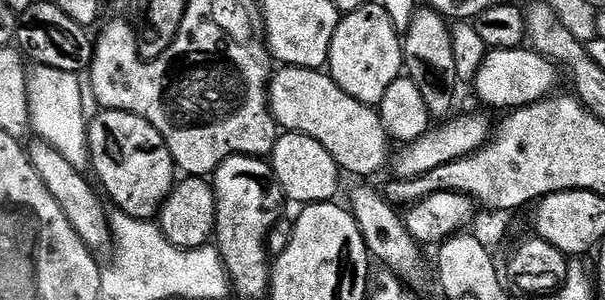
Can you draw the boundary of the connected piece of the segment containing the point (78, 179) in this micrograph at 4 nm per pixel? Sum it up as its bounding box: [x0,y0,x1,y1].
[28,141,112,253]

